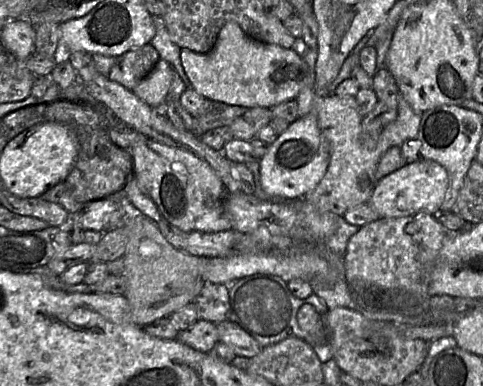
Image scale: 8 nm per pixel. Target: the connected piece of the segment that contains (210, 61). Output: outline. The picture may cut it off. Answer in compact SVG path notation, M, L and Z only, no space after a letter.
M228 22L221 28L209 52L181 49L181 61L191 89L209 101L231 106L272 108L296 99L303 87L315 83L315 70L310 70L303 57L292 48L255 40L235 22Z

